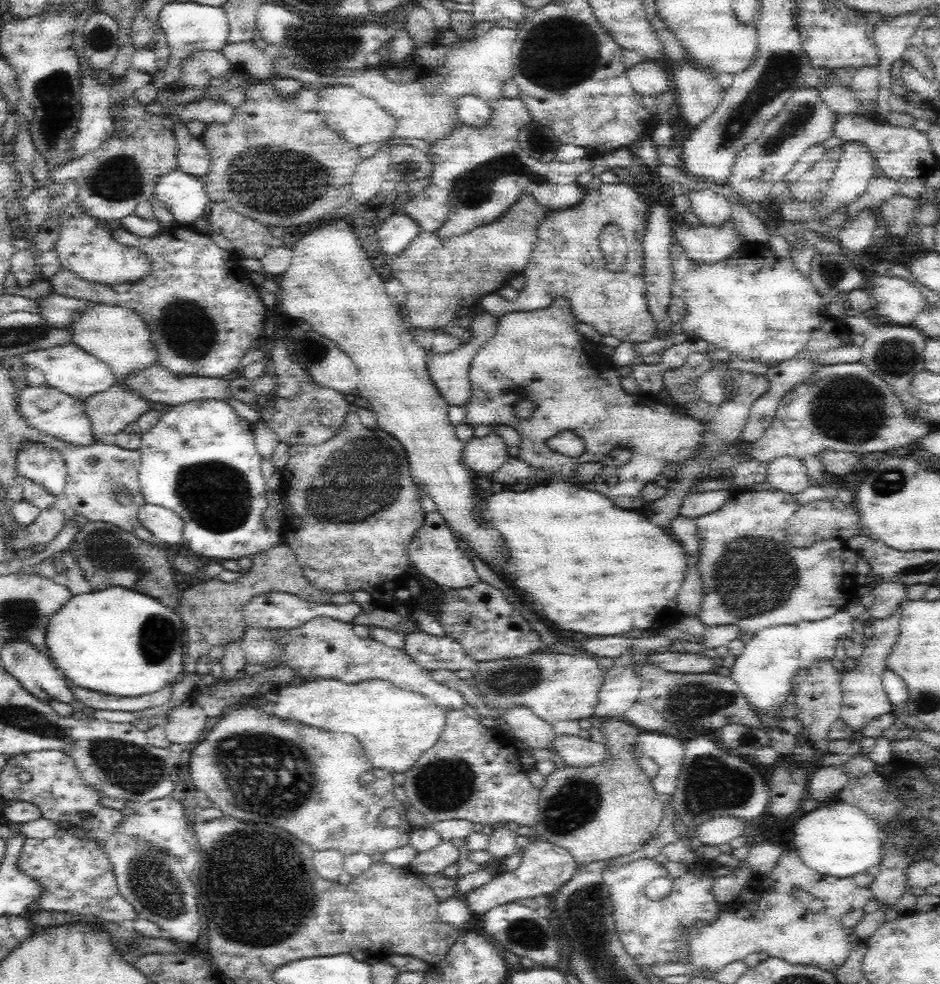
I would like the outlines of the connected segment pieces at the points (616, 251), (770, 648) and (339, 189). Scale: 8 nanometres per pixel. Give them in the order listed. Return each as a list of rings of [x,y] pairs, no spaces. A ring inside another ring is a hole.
[[[606,224],[598,236],[599,247],[604,255],[606,269],[621,271],[625,267],[627,242],[616,224]]]
[[[844,610],[816,622],[765,628],[755,634],[742,655],[736,657],[730,677],[754,710],[777,713],[787,703],[787,696],[792,692],[791,681],[797,679],[798,670],[807,669],[816,660],[834,660],[836,641],[854,632],[854,619]]]
[[[248,83],[244,89],[244,104],[234,109],[234,117],[226,124],[210,123],[207,124],[204,134],[200,137],[209,154],[209,170],[201,179],[206,187],[210,202],[227,202],[236,212],[244,216],[256,219],[260,224],[269,228],[273,226],[298,226],[308,224],[318,220],[326,220],[336,216],[336,210],[346,204],[351,196],[351,177],[355,169],[359,166],[363,158],[359,155],[359,147],[340,137],[338,133],[328,128],[324,116],[318,112],[300,112],[293,102],[292,97],[281,96],[272,84],[251,84]]]

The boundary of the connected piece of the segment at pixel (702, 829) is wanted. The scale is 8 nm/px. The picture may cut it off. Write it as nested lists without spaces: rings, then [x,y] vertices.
[[[720,816],[698,825],[691,835],[698,836],[702,844],[720,846],[728,844],[738,836],[744,836],[745,821],[734,816]]]

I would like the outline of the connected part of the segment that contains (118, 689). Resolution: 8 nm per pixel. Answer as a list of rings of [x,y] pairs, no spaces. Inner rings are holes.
[[[106,588],[102,592],[71,596],[60,610],[50,616],[45,641],[55,667],[64,672],[66,680],[74,682],[76,686],[110,696],[140,696],[172,686],[180,676],[186,658],[180,640],[184,634],[180,619],[176,609],[140,592],[126,588]]]

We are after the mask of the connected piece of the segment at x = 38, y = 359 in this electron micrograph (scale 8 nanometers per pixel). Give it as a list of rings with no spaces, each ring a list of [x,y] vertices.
[[[64,343],[47,349],[36,349],[20,355],[23,367],[34,367],[44,373],[46,382],[56,390],[83,401],[117,384],[111,368],[102,360],[88,354],[72,343]]]

